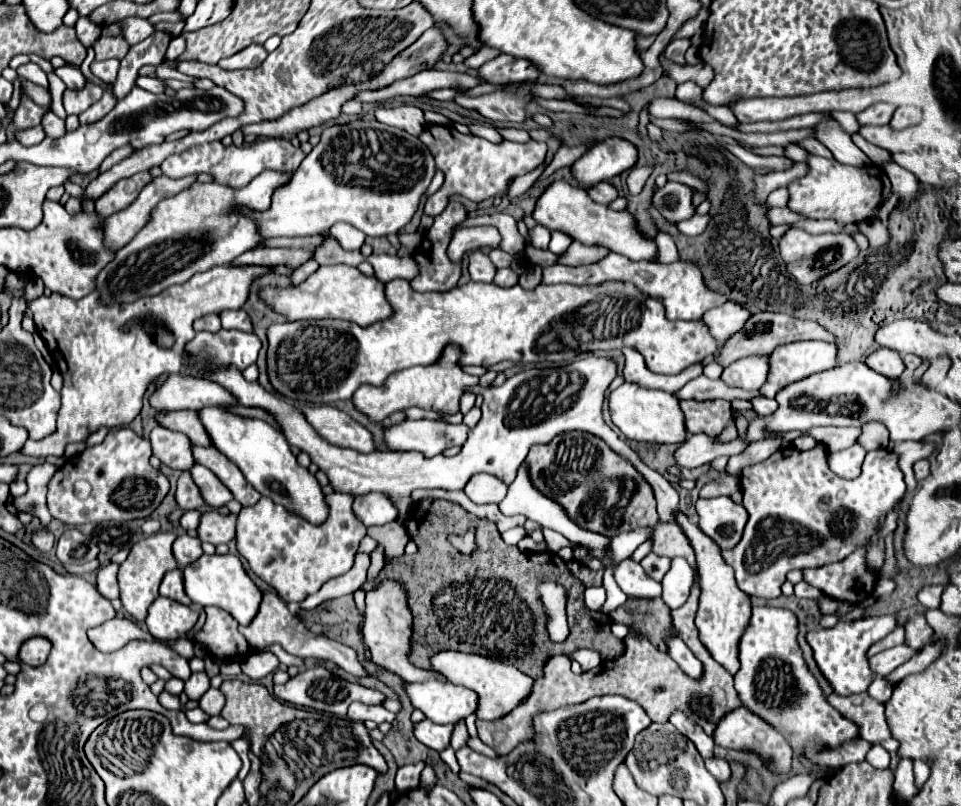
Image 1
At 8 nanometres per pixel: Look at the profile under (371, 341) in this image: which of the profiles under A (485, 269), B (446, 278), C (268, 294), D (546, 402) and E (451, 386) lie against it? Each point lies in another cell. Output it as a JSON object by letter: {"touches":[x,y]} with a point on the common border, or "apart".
{"A":{"touches":[482,281]},"B":{"touches":[429,292]},"C":{"touches":[354,321]},"D":{"touches":[560,363]},"E":{"touches":[412,367]}}

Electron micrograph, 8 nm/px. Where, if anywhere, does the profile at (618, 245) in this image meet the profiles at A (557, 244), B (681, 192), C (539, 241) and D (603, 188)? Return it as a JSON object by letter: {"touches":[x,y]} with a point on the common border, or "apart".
{"A":{"touches":[564,232]},"B":"apart","C":{"touches":[545,226]},"D":{"touches":[592,199]}}

